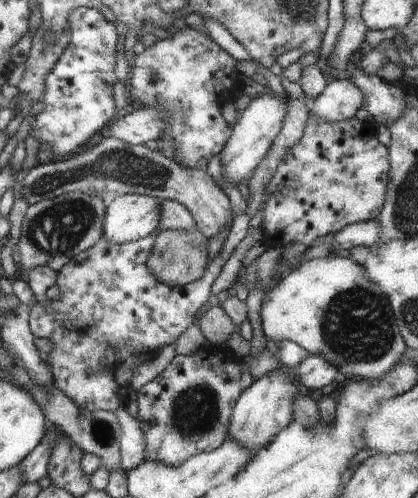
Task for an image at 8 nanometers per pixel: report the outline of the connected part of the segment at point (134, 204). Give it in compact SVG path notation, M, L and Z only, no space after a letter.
M142 195L117 196L106 208L102 234L114 244L134 243L159 229L160 199Z

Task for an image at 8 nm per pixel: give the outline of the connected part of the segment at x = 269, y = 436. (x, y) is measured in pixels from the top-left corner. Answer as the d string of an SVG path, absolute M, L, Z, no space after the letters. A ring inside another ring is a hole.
M281 369L267 373L244 389L244 394L235 404L228 435L238 444L244 445L253 455L274 442L275 436L294 419L294 400L298 392L294 384L296 378L292 377Z

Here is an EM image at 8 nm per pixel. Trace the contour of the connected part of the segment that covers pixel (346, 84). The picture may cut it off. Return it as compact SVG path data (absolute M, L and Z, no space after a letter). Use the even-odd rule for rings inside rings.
M347 77L336 78L310 103L309 113L316 120L340 122L355 119L356 111L364 104L364 92Z

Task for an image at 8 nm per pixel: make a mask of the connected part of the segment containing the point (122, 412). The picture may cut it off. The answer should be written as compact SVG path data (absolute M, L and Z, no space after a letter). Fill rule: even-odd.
M118 408L114 413L118 418L122 436L120 436L120 466L124 471L131 471L146 460L144 452L146 451L146 441L142 422L128 414L125 408Z

